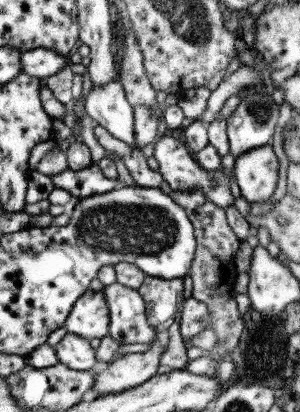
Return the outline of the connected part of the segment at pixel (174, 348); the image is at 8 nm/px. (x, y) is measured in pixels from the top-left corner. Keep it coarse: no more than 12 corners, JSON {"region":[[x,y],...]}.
{"region":[[179,314],[167,327],[167,343],[159,356],[158,375],[183,369],[186,348]]}

